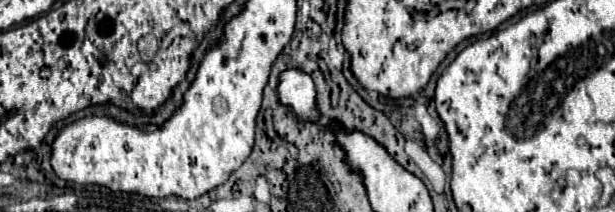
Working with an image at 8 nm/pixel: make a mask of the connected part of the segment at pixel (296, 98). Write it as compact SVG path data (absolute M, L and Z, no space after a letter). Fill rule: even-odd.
M287 69L281 73L279 99L283 105L291 107L299 119L317 121L319 113L315 109L315 85L307 73L299 69Z

